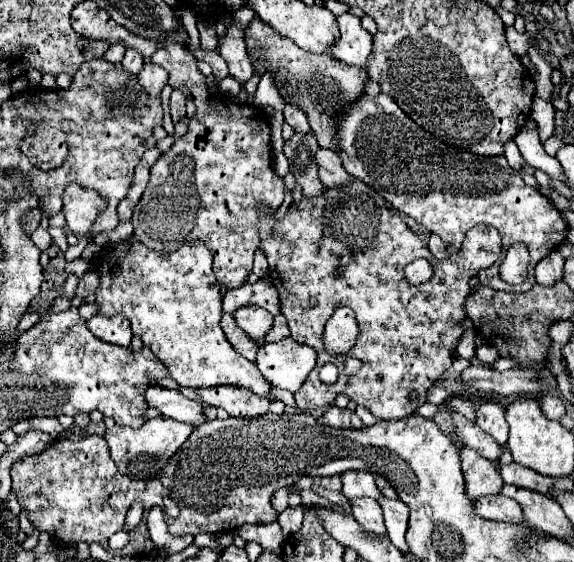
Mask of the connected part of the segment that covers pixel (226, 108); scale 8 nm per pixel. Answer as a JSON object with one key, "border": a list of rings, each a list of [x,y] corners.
{"border":[[[166,42],[160,46],[152,62],[162,66],[168,72],[168,84],[176,90],[182,90],[186,98],[196,104],[196,114],[188,120],[188,132],[172,144],[172,148],[160,154],[158,162],[150,168],[150,184],[144,190],[138,206],[134,208],[132,224],[138,242],[146,244],[150,250],[166,250],[174,252],[190,242],[204,242],[206,248],[214,256],[212,270],[220,286],[232,290],[240,288],[248,282],[252,272],[254,252],[260,246],[258,238],[258,222],[260,222],[260,206],[274,206],[278,210],[284,202],[284,182],[272,168],[272,144],[270,144],[270,126],[266,116],[248,104],[236,104],[232,98],[216,98],[208,92],[206,78],[196,68],[196,58],[188,52],[186,46],[176,42]]]}

